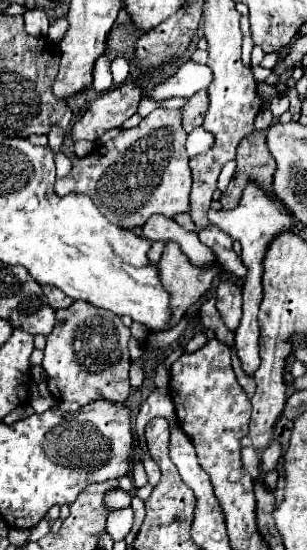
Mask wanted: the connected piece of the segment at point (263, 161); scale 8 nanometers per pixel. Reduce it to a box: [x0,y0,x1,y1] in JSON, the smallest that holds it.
[219,129,275,209]

